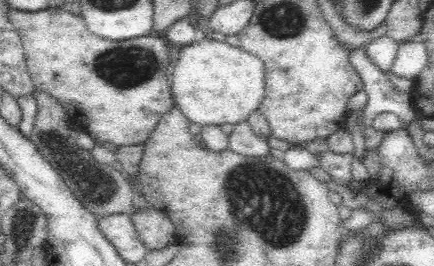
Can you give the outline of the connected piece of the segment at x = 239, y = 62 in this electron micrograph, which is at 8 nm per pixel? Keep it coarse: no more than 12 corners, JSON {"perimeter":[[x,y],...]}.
{"perimeter":[[226,41],[183,46],[169,76],[191,123],[237,124],[264,62]]}

